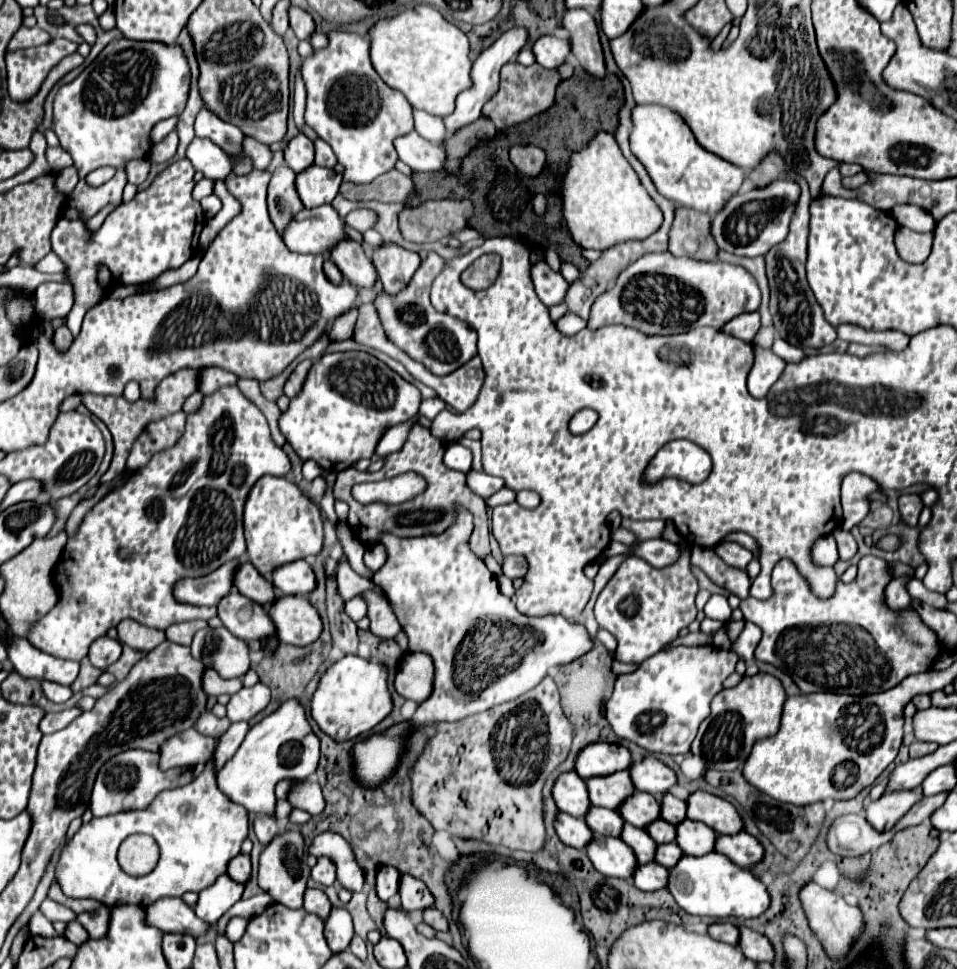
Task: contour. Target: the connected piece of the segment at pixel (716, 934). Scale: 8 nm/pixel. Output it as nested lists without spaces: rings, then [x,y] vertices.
[[[714,923],[714,925],[710,925],[708,933],[710,933],[712,939],[722,941],[722,943],[730,943],[730,945],[734,945],[734,947],[736,947],[738,941],[740,941],[740,931],[738,931],[738,927],[734,927],[732,923]]]

